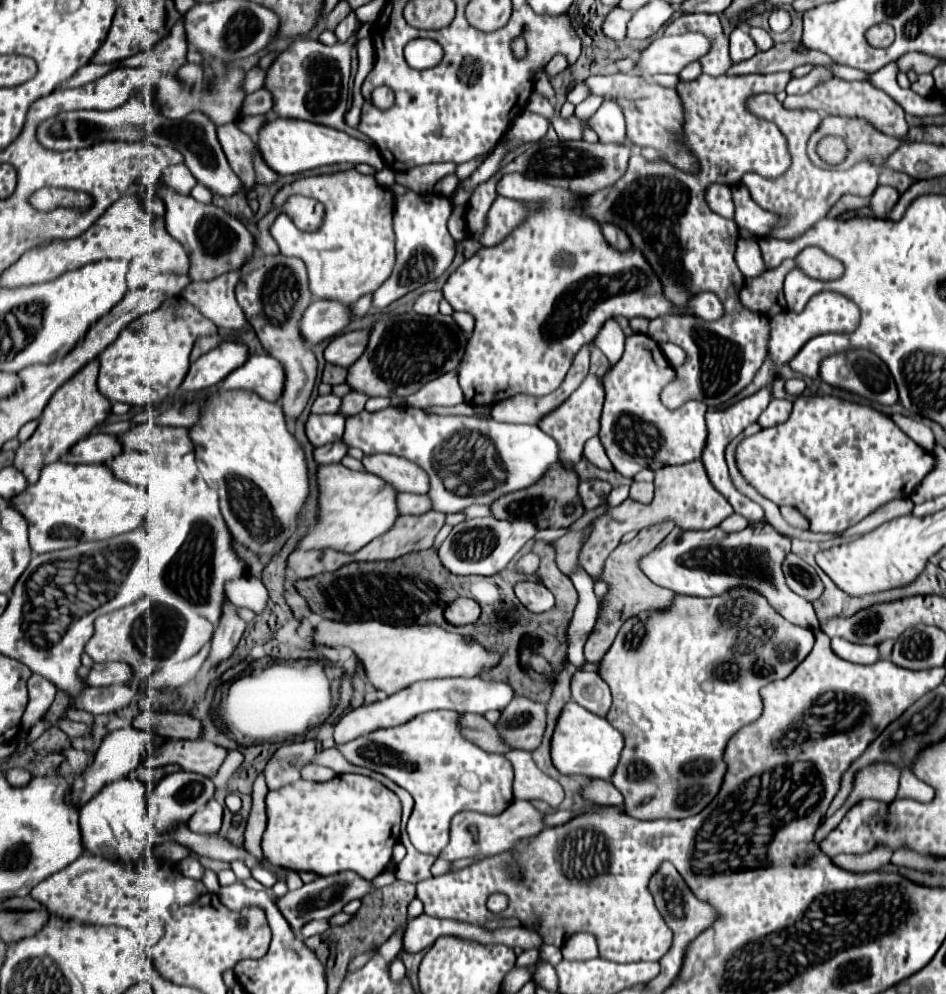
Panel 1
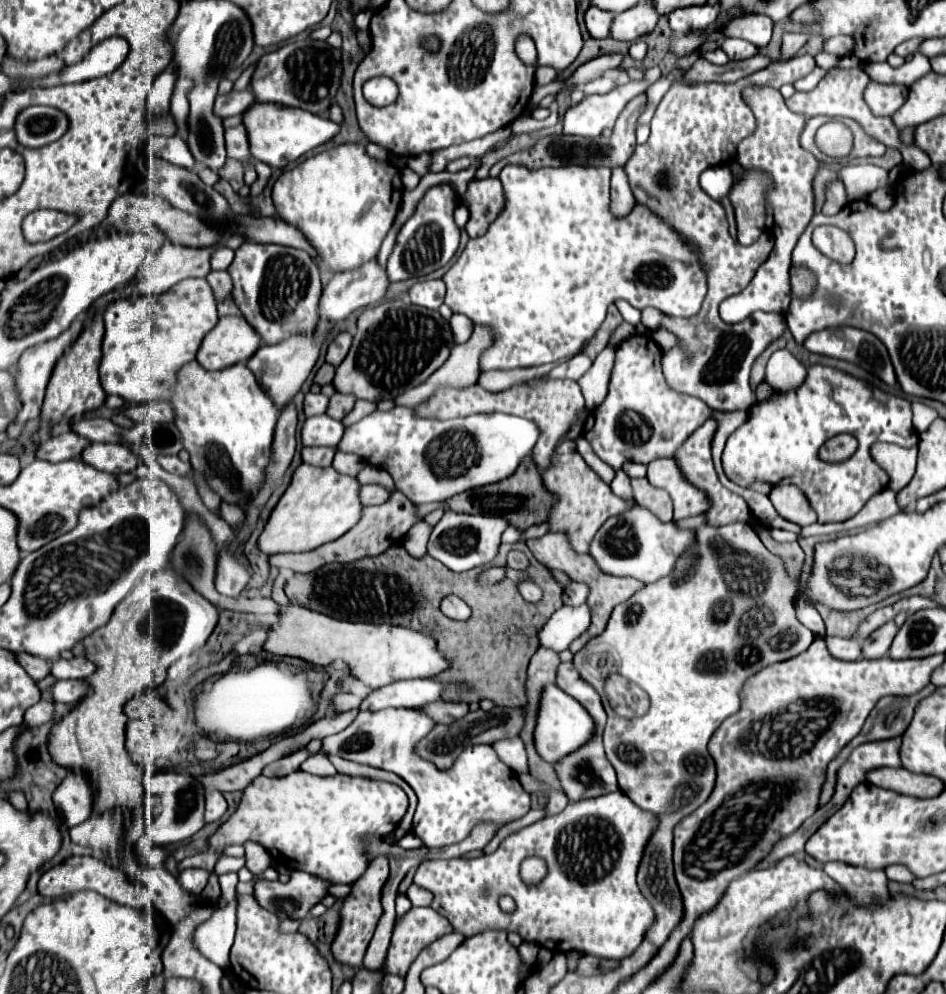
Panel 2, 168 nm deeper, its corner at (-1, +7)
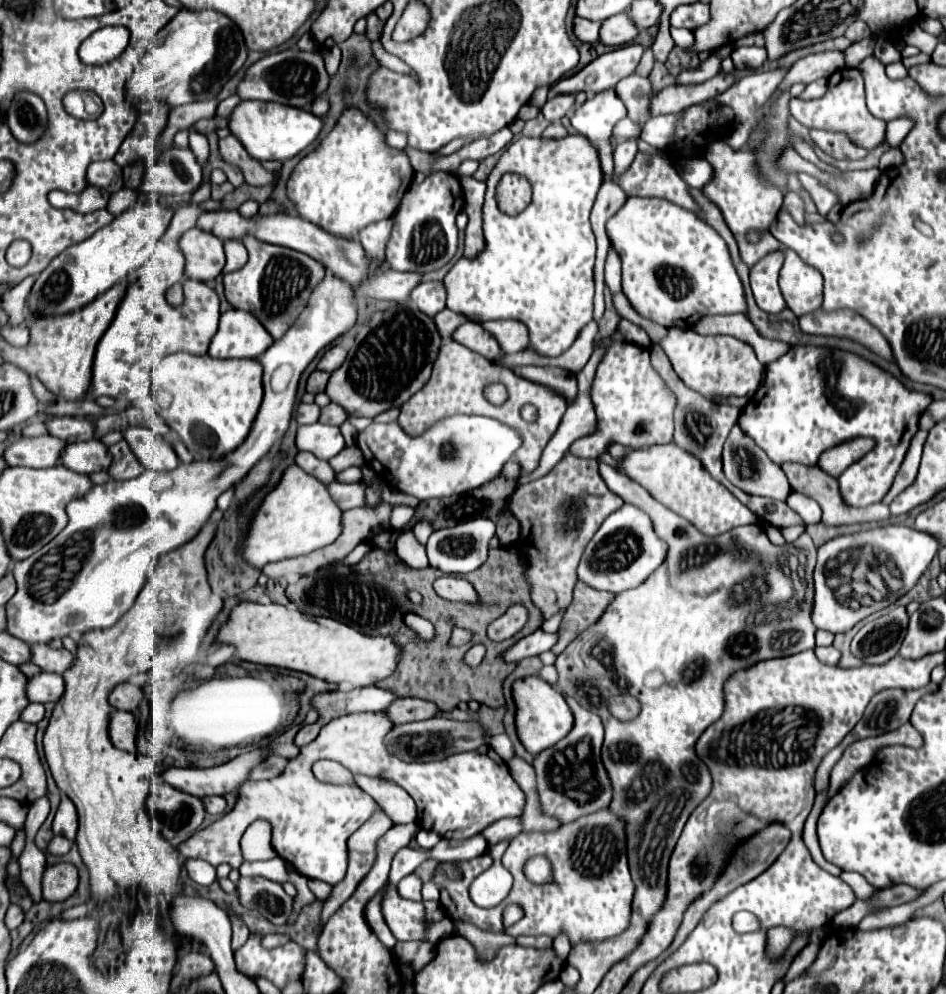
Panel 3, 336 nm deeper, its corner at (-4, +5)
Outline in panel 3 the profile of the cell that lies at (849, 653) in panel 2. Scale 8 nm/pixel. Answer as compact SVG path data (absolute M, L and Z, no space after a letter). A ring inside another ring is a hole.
M830 645L830 647L816 647L814 653L816 653L816 657L818 657L822 663L826 663L826 665L836 665L838 659L840 659L840 651L834 649L832 645Z

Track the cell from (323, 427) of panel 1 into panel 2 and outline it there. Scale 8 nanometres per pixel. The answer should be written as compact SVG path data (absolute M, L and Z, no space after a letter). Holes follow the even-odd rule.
M327 413L309 417L301 429L301 441L305 447L311 445L325 445L325 447L337 447L337 443L343 437L343 423L329 417Z

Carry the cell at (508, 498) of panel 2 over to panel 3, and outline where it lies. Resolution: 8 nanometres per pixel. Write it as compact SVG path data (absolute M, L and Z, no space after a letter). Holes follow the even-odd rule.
M512 459L508 461L500 475L494 477L492 481L488 481L486 485L480 485L478 489L470 491L470 493L464 493L460 497L446 497L446 499L430 499L430 501L422 501L418 507L416 507L416 513L414 513L414 519L402 527L402 529L392 529L392 531L382 531L374 537L374 545L376 547L382 547L384 551L394 551L396 549L396 539L402 531L412 531L412 527L418 523L418 521L428 521L432 525L432 529L442 529L442 527L450 527L450 525L458 525L462 521L468 521L468 519L474 519L474 517L486 517L486 519L492 519L494 525L496 525L496 537L500 539L502 547L510 547L518 541L518 535L520 535L520 525L518 521L512 517L512 513L506 509L506 497L510 495L510 491L516 489L516 479L520 475L520 465Z

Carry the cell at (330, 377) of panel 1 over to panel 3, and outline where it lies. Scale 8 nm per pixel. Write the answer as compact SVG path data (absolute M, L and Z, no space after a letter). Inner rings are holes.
M314 371L308 379L306 379L306 391L308 393L320 393L326 389L326 383L328 383L328 373L326 371Z

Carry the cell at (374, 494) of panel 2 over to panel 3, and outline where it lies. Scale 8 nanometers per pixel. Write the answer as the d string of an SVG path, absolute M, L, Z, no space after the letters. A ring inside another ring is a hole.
M332 481L328 485L328 493L330 493L330 497L336 501L336 505L342 511L354 509L354 507L364 507L364 503L366 503L364 485L362 483L340 483L340 481Z

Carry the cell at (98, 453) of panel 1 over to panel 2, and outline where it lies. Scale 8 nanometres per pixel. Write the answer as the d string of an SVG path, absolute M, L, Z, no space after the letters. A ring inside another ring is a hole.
M69 431L57 437L49 437L45 443L39 445L35 457L57 463L57 461L67 461L67 459L75 459L81 457L81 453L91 445L91 441L81 439L81 435Z

